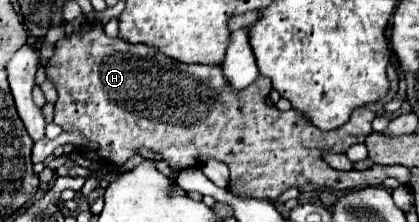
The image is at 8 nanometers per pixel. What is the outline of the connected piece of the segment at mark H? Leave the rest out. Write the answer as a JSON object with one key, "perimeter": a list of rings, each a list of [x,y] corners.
{"perimeter":[[[93,27],[89,31],[83,31],[79,35],[71,35],[71,37],[63,37],[57,41],[55,45],[55,53],[53,57],[49,59],[47,63],[47,77],[55,83],[57,87],[57,93],[59,93],[59,99],[55,103],[55,123],[63,129],[63,131],[79,131],[87,141],[91,143],[97,143],[99,149],[95,149],[95,153],[107,161],[107,163],[115,163],[115,165],[125,165],[131,157],[139,155],[141,149],[149,149],[157,155],[161,155],[161,159],[171,167],[173,175],[177,175],[179,171],[187,169],[187,167],[201,167],[207,159],[217,159],[217,161],[223,161],[229,171],[231,171],[231,177],[229,177],[229,191],[235,195],[235,197],[255,197],[255,199],[265,199],[265,201],[277,201],[279,195],[297,185],[301,191],[317,191],[317,189],[333,189],[333,191],[347,191],[351,189],[353,185],[381,185],[383,181],[371,181],[375,179],[373,175],[345,175],[345,171],[335,171],[331,169],[323,159],[321,159],[321,153],[325,149],[331,149],[335,153],[345,153],[351,145],[355,143],[363,143],[365,137],[371,133],[371,121],[375,119],[375,113],[369,111],[367,107],[357,107],[353,113],[351,113],[351,119],[339,127],[339,129],[333,129],[333,131],[321,131],[319,127],[315,127],[303,113],[290,109],[288,111],[279,111],[275,105],[267,103],[267,97],[269,97],[269,91],[271,91],[271,81],[263,75],[259,75],[259,79],[255,81],[255,85],[249,85],[249,89],[243,89],[243,91],[231,91],[231,87],[227,85],[227,81],[223,79],[223,73],[221,73],[221,67],[215,65],[215,67],[209,67],[209,65],[187,65],[187,63],[181,63],[181,61],[175,61],[171,57],[165,57],[161,55],[157,49],[153,47],[147,47],[147,45],[133,45],[133,43],[127,43],[123,39],[111,39],[103,33],[101,27]]]}

